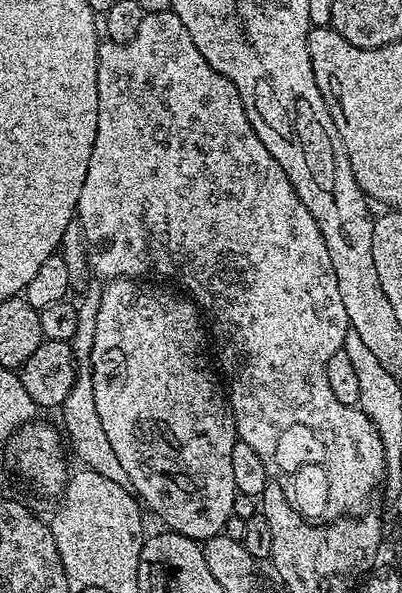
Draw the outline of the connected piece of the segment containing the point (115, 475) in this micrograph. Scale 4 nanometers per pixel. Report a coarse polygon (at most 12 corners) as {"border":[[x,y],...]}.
{"border":[[102,286],[77,303],[77,374],[62,428],[83,467],[131,491],[95,407],[91,360]]}

